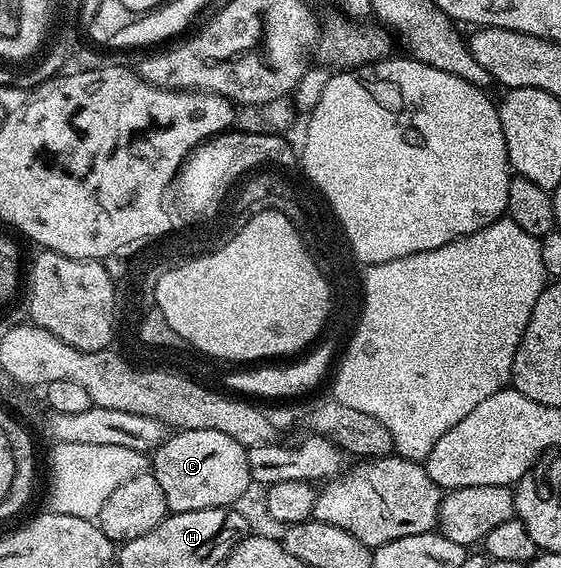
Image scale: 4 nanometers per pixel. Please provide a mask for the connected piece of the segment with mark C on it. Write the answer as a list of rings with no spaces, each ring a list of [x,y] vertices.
[[[175,430],[168,435],[167,439],[154,449],[153,452],[153,475],[157,478],[157,482],[161,482],[161,490],[165,490],[165,502],[171,512],[188,512],[189,510],[205,510],[206,508],[226,508],[234,505],[235,500],[239,500],[247,492],[247,487],[252,487],[253,481],[249,474],[249,462],[247,461],[247,449],[242,444],[238,444],[233,438],[229,438],[229,434],[221,434],[221,430]]]

